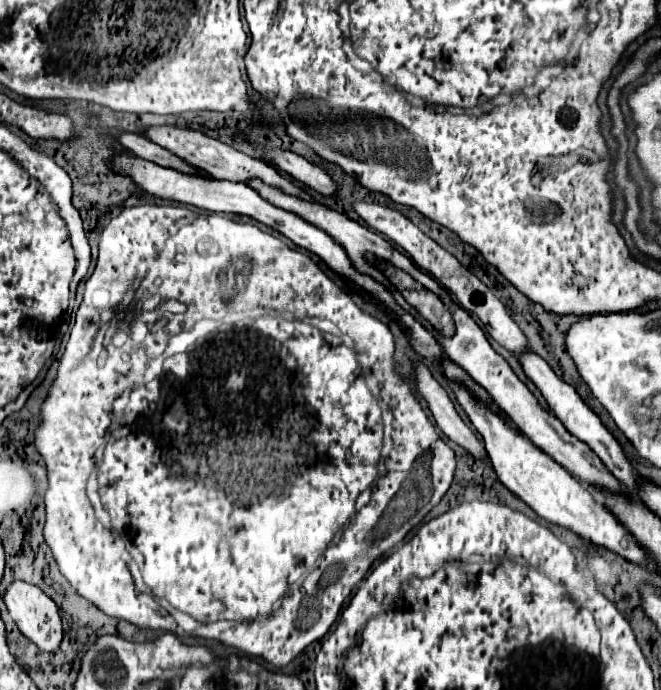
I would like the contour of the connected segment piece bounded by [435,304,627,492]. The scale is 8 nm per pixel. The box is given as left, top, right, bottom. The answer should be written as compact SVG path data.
M449 304L449 312L455 320L455 336L445 338L439 336L439 332L435 330L435 338L439 340L439 344L443 344L443 350L447 352L447 356L461 366L479 386L483 386L487 390L487 394L495 400L495 404L507 414L507 418L543 452L547 452L555 462L563 464L563 468L567 468L571 474L575 474L581 482L585 484L603 484L613 488L613 492L627 492L625 488L619 488L619 480L615 480L607 468L603 466L603 462L599 460L599 456L595 456L595 452L591 452L591 448L587 448L587 444L583 444L579 438L575 438L565 426L563 422L551 414L549 410L541 408L539 402L535 400L535 396L529 392L529 388L517 378L517 374L511 370L511 366L507 364L507 360L503 356L499 356L489 340L485 338L483 330L477 326L477 322L469 316L467 310L463 310L459 304Z

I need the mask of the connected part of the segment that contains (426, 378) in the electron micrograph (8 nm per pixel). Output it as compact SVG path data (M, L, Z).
M417 364L417 390L427 400L437 426L449 436L449 440L467 448L477 458L487 458L483 444L475 438L475 434L469 430L469 426L459 418L447 392L431 376L431 372L425 364Z

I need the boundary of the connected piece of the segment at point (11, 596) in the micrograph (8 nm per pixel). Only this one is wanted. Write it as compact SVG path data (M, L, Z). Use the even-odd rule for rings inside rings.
M13 582L7 592L5 592L5 604L9 608L11 618L19 626L19 630L37 644L39 650L43 652L53 652L59 648L63 640L63 628L61 628L61 616L57 610L57 604L37 586L25 584L25 582Z

